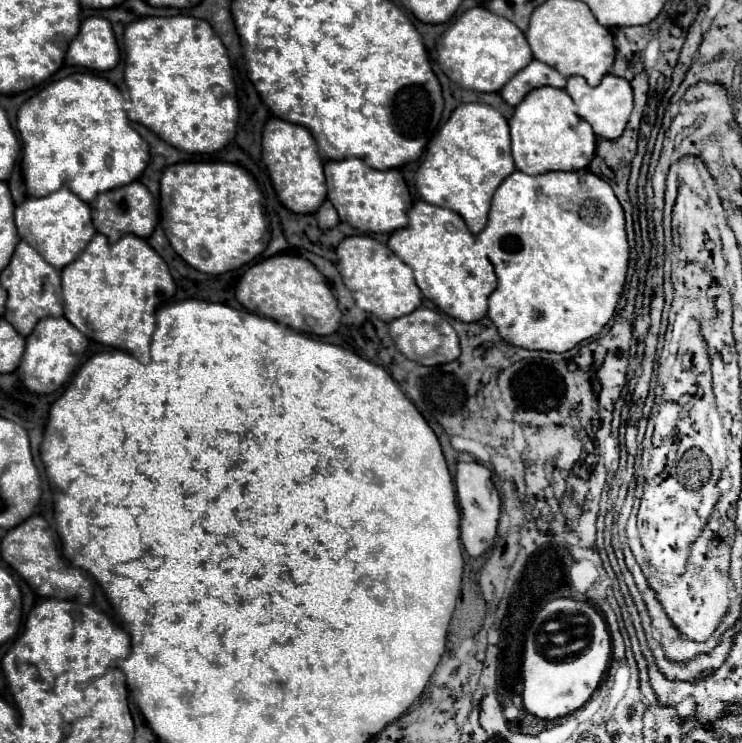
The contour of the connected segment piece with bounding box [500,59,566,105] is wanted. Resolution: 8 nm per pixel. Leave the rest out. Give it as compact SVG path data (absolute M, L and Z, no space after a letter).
M530 61L520 73L516 73L500 91L502 99L508 105L518 105L532 89L542 87L542 85L550 85L550 87L558 87L564 89L566 87L566 79L552 69L550 65L542 63L542 61Z

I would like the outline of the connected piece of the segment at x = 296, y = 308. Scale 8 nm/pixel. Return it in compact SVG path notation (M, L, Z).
M280 253L250 265L238 283L236 299L248 311L274 319L306 335L332 335L342 317L326 277L308 259L288 253Z

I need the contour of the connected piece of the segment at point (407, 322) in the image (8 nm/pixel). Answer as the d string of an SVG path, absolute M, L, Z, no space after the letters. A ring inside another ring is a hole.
M418 307L416 311L398 317L390 323L390 337L394 339L396 347L410 359L416 361L420 365L442 365L448 363L452 359L456 359L460 355L460 347L458 347L458 335L452 329L452 325L436 311L426 309L426 307Z

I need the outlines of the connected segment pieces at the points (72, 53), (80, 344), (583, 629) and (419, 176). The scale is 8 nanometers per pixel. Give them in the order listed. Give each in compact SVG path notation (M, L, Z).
M88 17L68 47L66 65L108 71L116 67L118 57L120 53L110 21L104 17Z
M46 317L36 325L32 335L26 337L26 351L24 351L22 363L18 367L18 375L28 391L54 393L72 377L72 373L76 371L87 347L86 335L82 335L68 319Z
M568 597L546 603L524 642L523 706L540 719L558 719L580 709L598 687L612 655L612 639L604 617L586 601Z
M462 103L430 141L424 163L416 171L416 189L426 203L462 215L468 229L476 235L488 221L490 199L496 187L514 173L514 169L506 119L486 103Z

